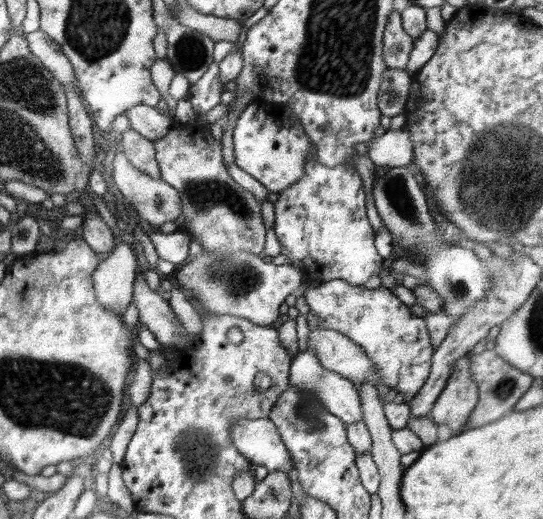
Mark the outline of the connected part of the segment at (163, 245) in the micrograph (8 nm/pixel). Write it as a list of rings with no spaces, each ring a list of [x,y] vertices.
[[[181,228],[170,234],[156,233],[150,231],[151,242],[154,244],[156,253],[160,259],[176,264],[184,264],[189,259],[188,246],[192,239],[188,232]]]

